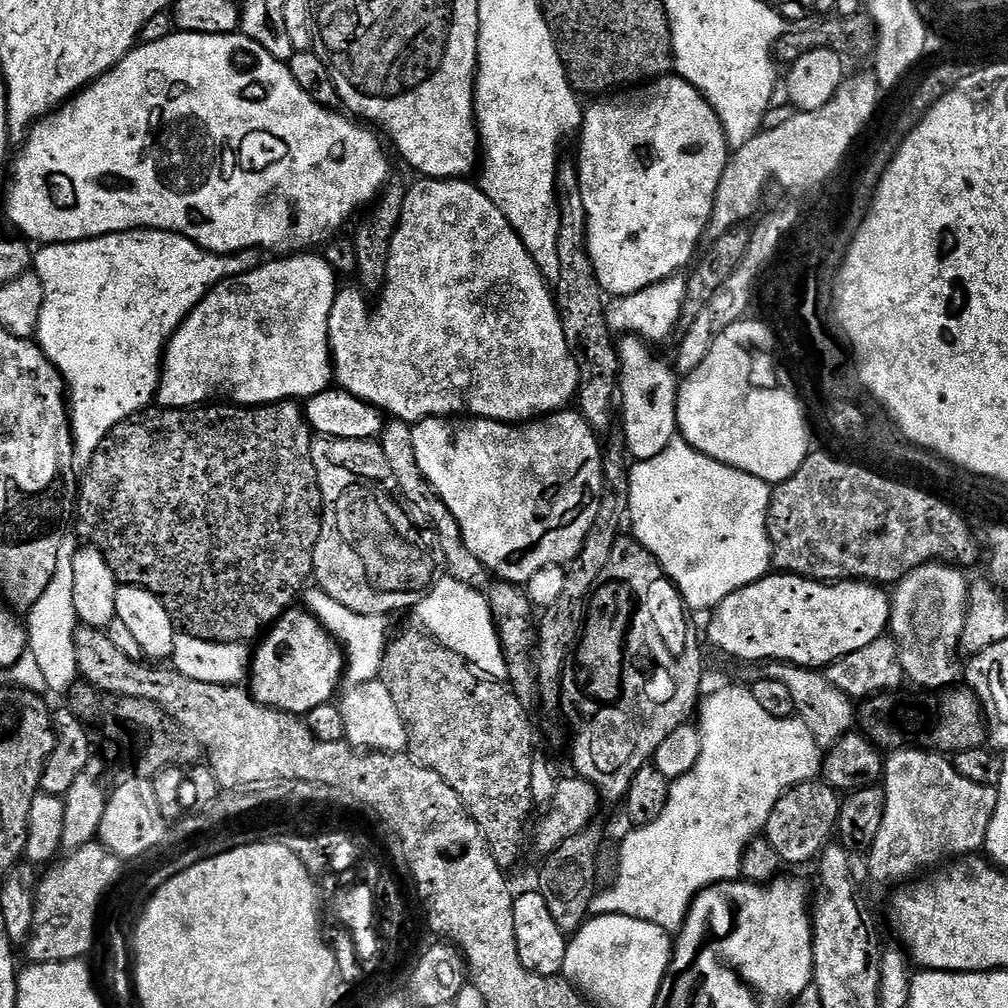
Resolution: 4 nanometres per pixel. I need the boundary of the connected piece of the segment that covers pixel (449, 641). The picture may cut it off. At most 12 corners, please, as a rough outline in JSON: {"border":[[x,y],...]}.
{"border":[[441,575],[418,605],[432,639],[507,681],[481,589]]}

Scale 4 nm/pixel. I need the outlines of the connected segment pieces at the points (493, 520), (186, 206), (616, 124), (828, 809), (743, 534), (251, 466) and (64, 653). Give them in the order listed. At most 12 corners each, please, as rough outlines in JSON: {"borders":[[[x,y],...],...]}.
{"borders":[[[579,411],[411,427],[497,581],[577,559],[602,444]],[[243,34],[133,48],[32,125],[25,241],[319,249],[371,127]],[[669,74],[583,109],[609,297],[683,273],[730,159]],[[819,779],[776,803],[766,839],[785,865],[815,861],[840,818]],[[683,438],[627,515],[687,607],[769,575],[773,485]],[[291,400],[149,407],[79,531],[187,635],[255,641],[313,575]],[[66,530],[49,586],[26,616],[28,650],[47,689],[78,680],[74,558]]]}

